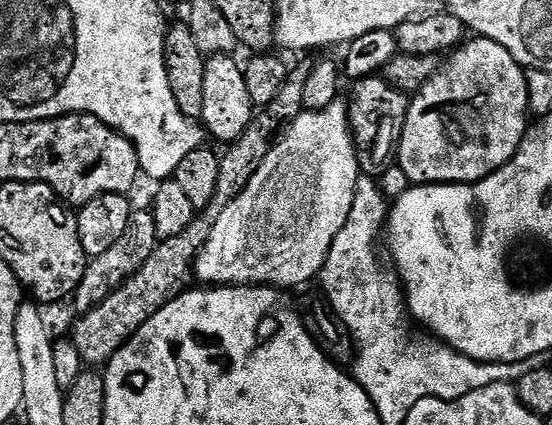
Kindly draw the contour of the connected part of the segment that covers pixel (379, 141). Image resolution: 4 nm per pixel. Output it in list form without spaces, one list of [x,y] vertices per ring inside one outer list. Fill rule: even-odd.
[[[381,76],[360,78],[353,83],[354,91],[348,97],[350,135],[354,137],[354,151],[358,168],[363,175],[379,176],[396,162],[398,145],[410,111],[410,98],[392,88]]]

